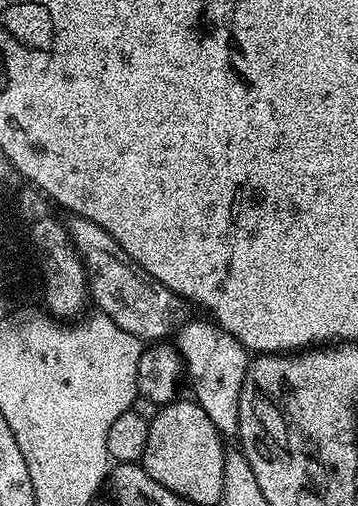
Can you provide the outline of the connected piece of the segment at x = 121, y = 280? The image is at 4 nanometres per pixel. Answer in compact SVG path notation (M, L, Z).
M72 216L69 221L71 242L74 243L83 266L87 268L90 298L95 301L98 312L104 313L121 331L138 337L144 343L159 343L188 320L188 302L172 293L165 283L153 279L145 267L141 267L125 250L97 223L84 217Z

